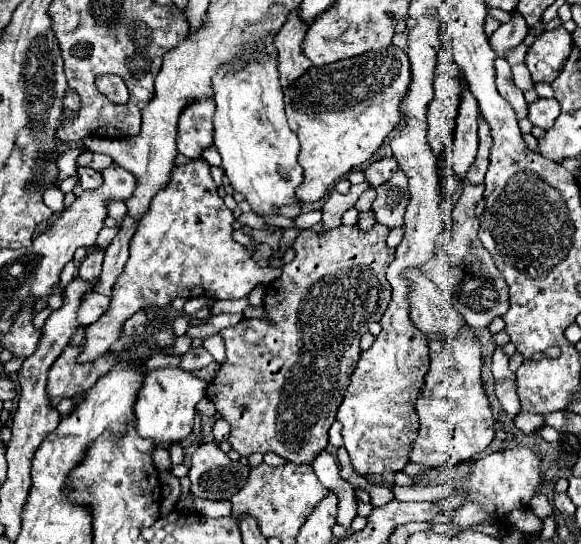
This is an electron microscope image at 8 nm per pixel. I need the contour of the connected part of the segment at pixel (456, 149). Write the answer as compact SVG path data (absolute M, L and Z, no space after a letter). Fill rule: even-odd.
M463 83L463 99L459 107L459 117L457 117L457 129L455 137L451 141L451 149L445 151L443 161L451 165L451 173L455 177L465 177L469 165L475 161L477 153L477 117L479 117L479 105L475 97L471 95L467 83Z

